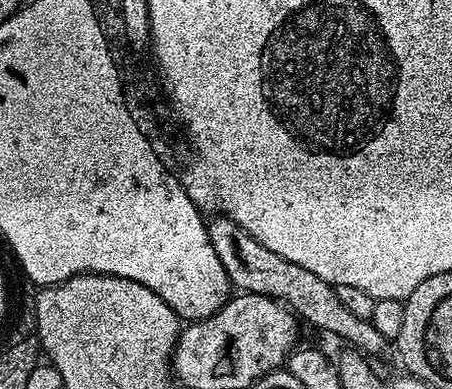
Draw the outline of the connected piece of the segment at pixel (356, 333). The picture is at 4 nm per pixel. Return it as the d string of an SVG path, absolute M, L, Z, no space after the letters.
M213 215L208 218L207 224L211 247L215 247L215 255L219 255L223 271L227 271L230 282L240 292L272 297L280 301L282 305L292 309L302 322L307 321L341 341L350 341L353 344L350 346L360 347L370 358L381 357L388 349L390 352L391 343L386 337L379 335L379 331L375 331L372 321L359 319L359 315L347 311L347 306L340 301L336 288L319 279L319 275L311 275L311 271L303 271L299 263L291 263L275 255L275 251L267 251L263 243L259 243L247 231L239 229L229 217Z

